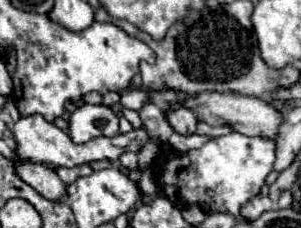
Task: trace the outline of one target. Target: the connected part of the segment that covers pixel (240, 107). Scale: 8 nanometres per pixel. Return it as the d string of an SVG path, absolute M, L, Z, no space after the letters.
M200 93L194 99L190 99L188 103L182 103L186 107L190 107L198 119L206 121L208 125L230 125L234 131L242 133L242 135L250 135L250 137L264 137L264 139L276 139L278 137L278 129L284 123L284 115L280 109L276 109L270 101L266 99L258 99L258 97L250 97L250 95L240 95L240 93Z

